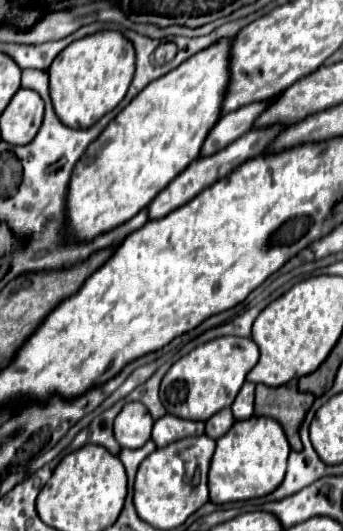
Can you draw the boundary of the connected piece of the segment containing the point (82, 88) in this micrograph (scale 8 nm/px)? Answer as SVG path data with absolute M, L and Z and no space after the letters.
M97 32L69 44L49 66L49 96L57 118L69 128L89 128L125 96L135 74L135 52L121 32Z

